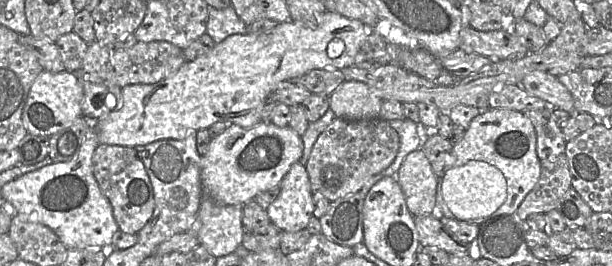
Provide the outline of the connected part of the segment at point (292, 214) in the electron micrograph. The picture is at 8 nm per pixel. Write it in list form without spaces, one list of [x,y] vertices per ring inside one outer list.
[[[300,161],[291,165],[280,183],[280,192],[266,212],[271,223],[285,232],[306,229],[315,204],[306,168]]]

